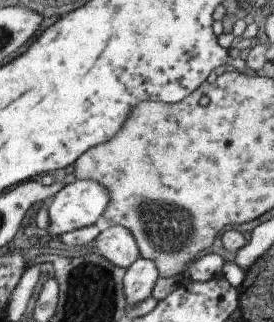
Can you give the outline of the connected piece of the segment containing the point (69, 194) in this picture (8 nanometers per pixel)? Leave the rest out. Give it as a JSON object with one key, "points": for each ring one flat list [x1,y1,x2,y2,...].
{"points":[[75,180,64,186,49,202,49,232,56,240,65,233,95,225,109,204,107,189,95,181]]}

